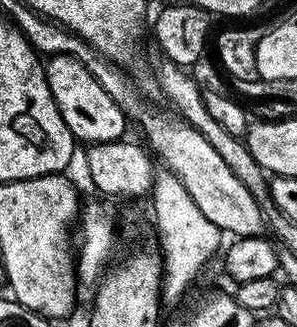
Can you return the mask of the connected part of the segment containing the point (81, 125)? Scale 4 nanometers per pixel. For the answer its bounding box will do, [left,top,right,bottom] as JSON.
[45,55,129,145]

